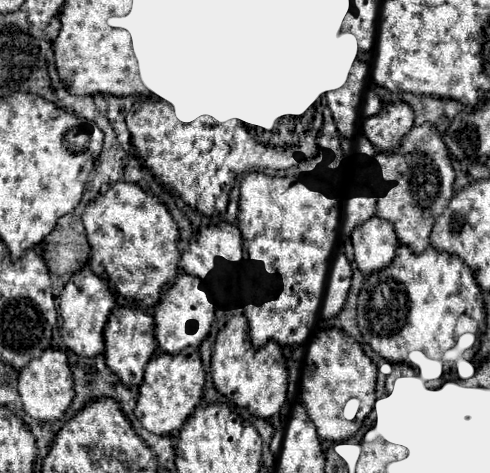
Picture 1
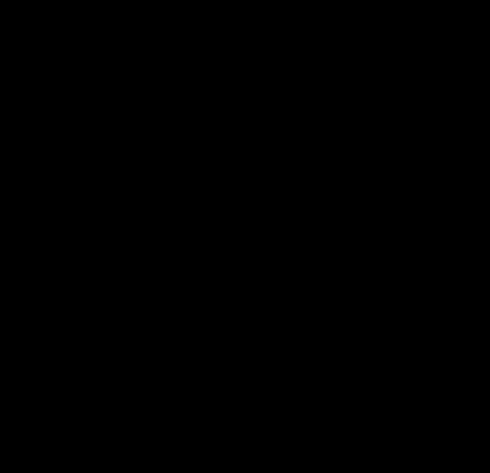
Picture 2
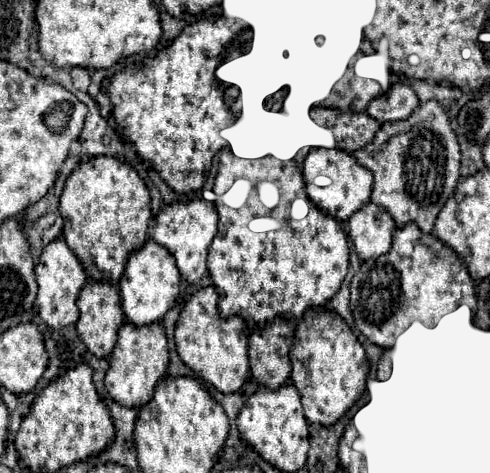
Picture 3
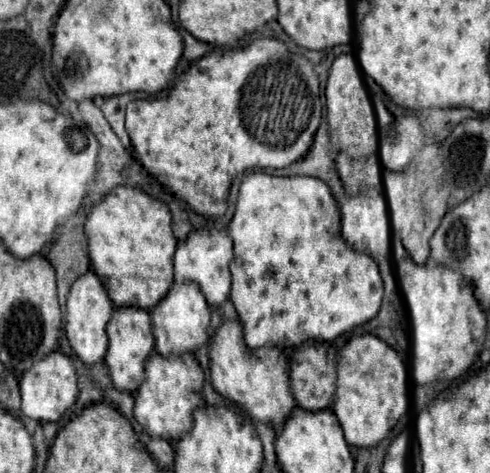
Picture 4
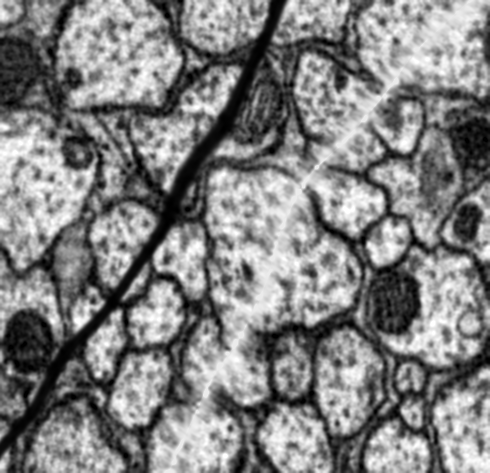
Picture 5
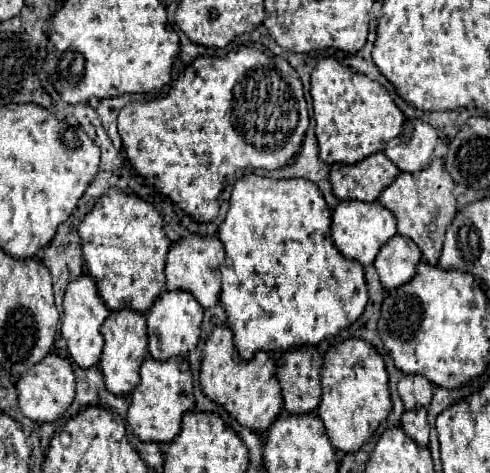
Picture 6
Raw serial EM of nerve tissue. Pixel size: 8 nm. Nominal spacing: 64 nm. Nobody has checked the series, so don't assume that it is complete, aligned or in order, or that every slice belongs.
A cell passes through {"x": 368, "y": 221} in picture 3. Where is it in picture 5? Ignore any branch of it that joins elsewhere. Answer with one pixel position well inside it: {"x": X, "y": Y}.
{"x": 386, "y": 243}

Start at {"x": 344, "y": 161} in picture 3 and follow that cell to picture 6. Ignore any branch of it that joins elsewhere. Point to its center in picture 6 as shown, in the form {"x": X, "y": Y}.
{"x": 359, "y": 229}

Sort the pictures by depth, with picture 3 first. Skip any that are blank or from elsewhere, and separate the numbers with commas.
3, 1, 5, 4, 6

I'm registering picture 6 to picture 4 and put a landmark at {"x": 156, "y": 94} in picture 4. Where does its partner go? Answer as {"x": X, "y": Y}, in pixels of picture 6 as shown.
{"x": 150, "y": 95}

